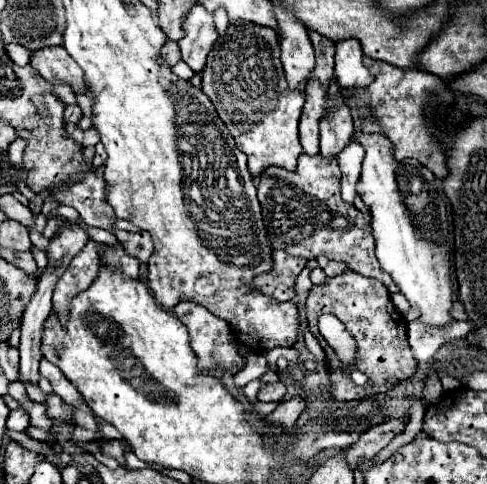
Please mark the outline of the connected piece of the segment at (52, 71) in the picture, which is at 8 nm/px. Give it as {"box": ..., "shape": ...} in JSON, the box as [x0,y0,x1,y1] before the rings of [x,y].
{"box":[29,47,81,93],"shape":[[[41,47],[31,51],[29,65],[37,69],[49,83],[67,81],[75,93],[81,93],[81,87],[75,87],[81,79],[81,67],[65,51],[65,47]]]}

